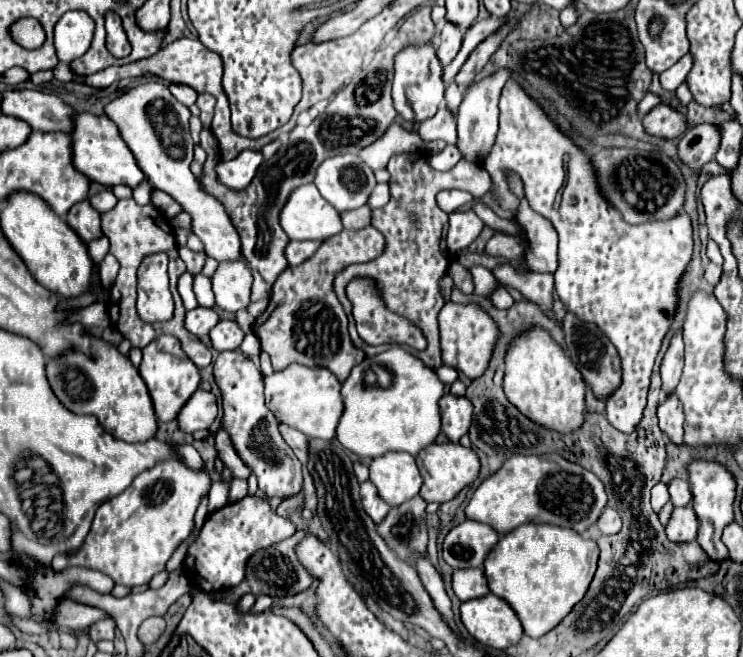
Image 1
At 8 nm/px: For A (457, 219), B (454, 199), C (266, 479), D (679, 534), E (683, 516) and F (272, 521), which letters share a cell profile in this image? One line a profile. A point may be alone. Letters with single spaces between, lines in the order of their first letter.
A
B
C
D E
F

